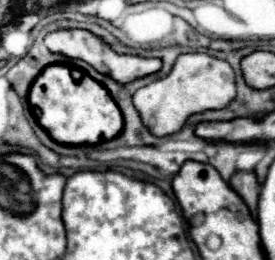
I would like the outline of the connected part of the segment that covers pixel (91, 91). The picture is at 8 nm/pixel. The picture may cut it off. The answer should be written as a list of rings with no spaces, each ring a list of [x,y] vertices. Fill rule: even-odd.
[[[64,64],[48,66],[38,74],[30,86],[28,102],[40,108],[40,126],[60,144],[98,144],[118,136],[122,130],[122,112],[110,98],[110,92],[86,72],[82,72],[80,80],[74,80],[70,68]]]

